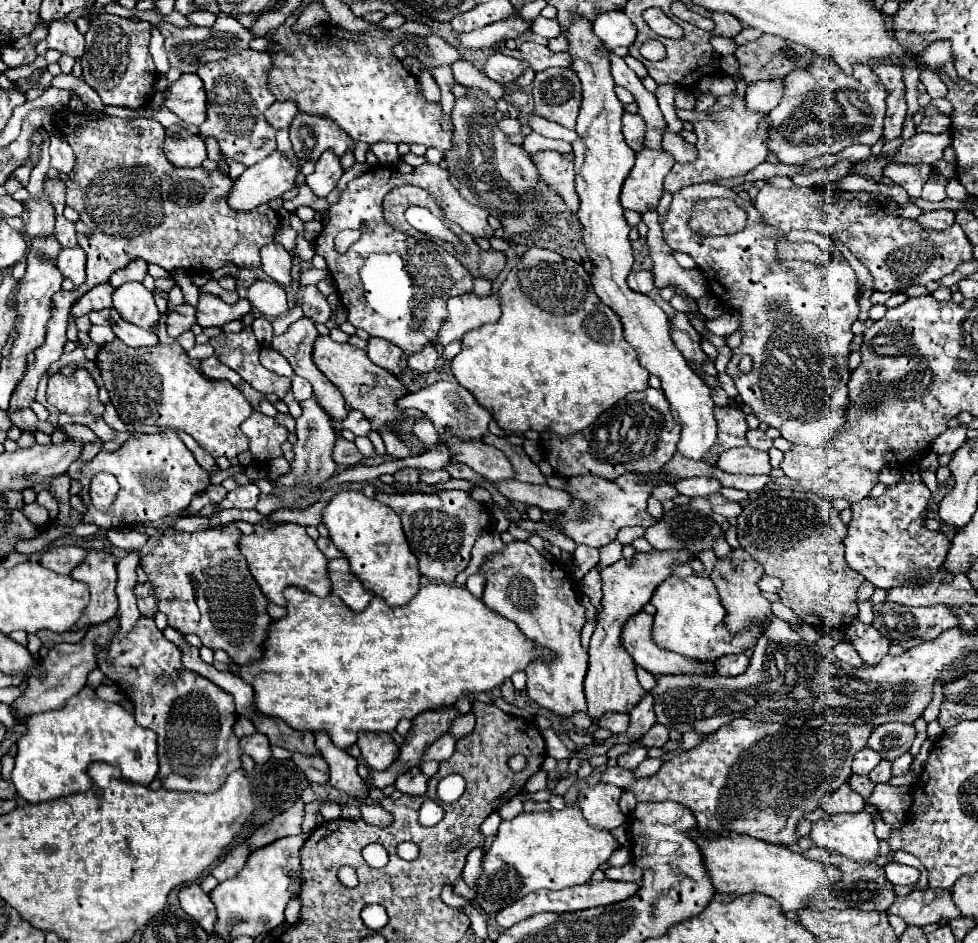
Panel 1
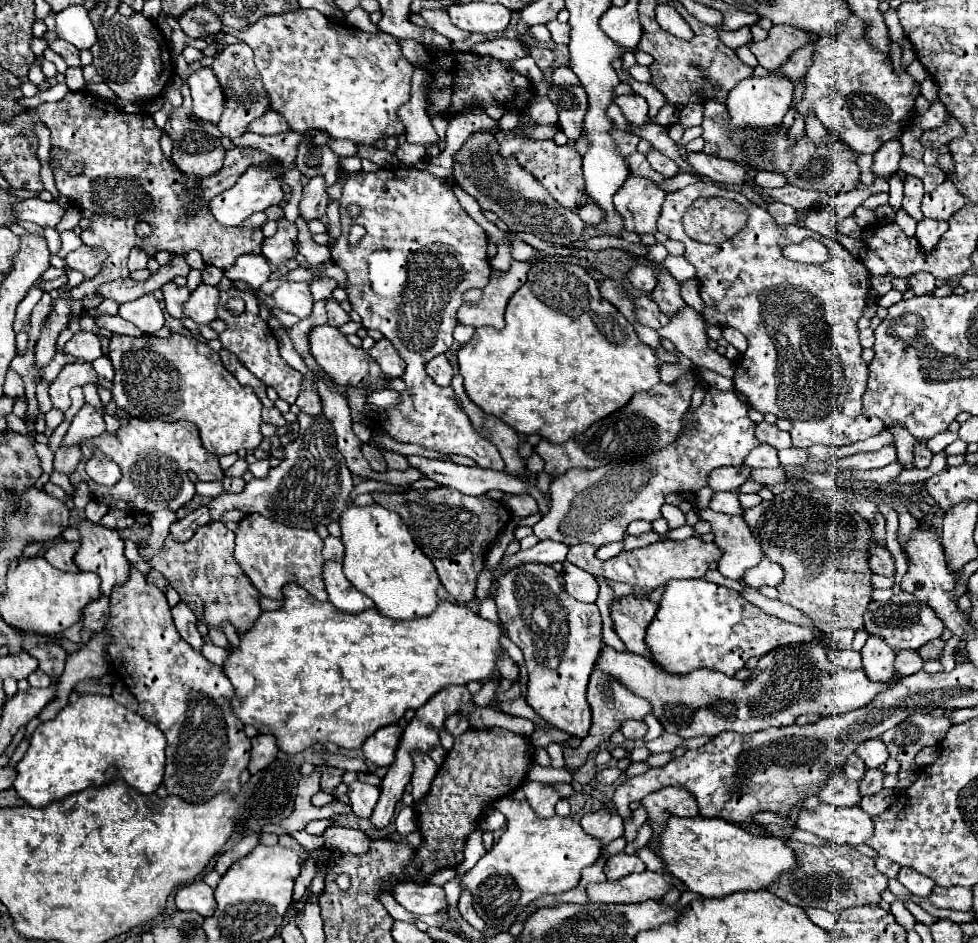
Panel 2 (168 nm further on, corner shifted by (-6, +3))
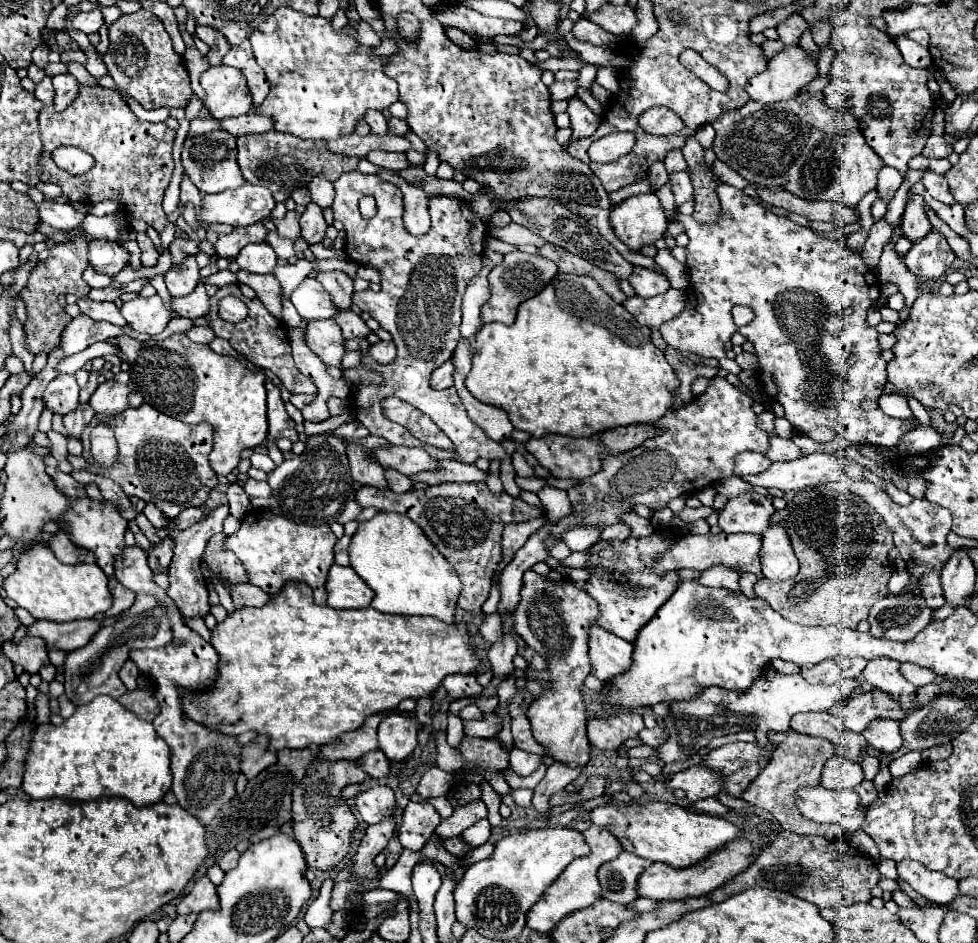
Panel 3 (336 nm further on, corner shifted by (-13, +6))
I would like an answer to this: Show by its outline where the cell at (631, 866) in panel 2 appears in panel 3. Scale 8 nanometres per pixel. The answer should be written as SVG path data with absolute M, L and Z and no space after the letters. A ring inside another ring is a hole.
M622 851L616 859L602 865L598 869L598 881L604 889L606 899L616 903L632 903L636 899L638 875L650 865L652 861L628 851Z

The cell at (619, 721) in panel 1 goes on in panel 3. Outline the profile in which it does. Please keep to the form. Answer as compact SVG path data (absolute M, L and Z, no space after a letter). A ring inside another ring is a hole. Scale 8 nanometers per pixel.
M654 727L654 729L642 729L640 731L640 741L644 743L644 745L650 745L650 747L660 747L664 741L666 741L666 737L668 737L668 733L662 729L662 727Z

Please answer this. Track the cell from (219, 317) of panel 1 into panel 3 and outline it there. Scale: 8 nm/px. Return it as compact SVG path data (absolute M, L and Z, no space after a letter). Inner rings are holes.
M198 283L198 287L190 295L172 299L172 309L180 317L188 317L188 319L206 317L206 313L210 313L210 297L204 289L204 283Z

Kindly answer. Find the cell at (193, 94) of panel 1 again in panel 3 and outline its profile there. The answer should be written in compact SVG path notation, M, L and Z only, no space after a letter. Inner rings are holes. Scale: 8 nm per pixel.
M218 65L200 75L200 85L206 93L204 105L216 119L238 117L250 111L250 93L242 73L234 67Z

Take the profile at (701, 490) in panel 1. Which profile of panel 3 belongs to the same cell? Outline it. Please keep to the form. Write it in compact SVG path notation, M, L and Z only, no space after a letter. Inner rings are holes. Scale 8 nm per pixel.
M740 453L736 459L734 459L734 475L738 477L746 477L746 475L758 475L762 473L764 469L770 467L770 459L764 457L762 453Z

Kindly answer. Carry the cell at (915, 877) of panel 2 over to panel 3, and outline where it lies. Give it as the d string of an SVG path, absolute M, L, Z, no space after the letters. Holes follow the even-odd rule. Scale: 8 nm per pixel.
M898 861L898 875L920 895L936 903L950 903L958 895L958 881L946 877L944 873L930 871L918 861Z

